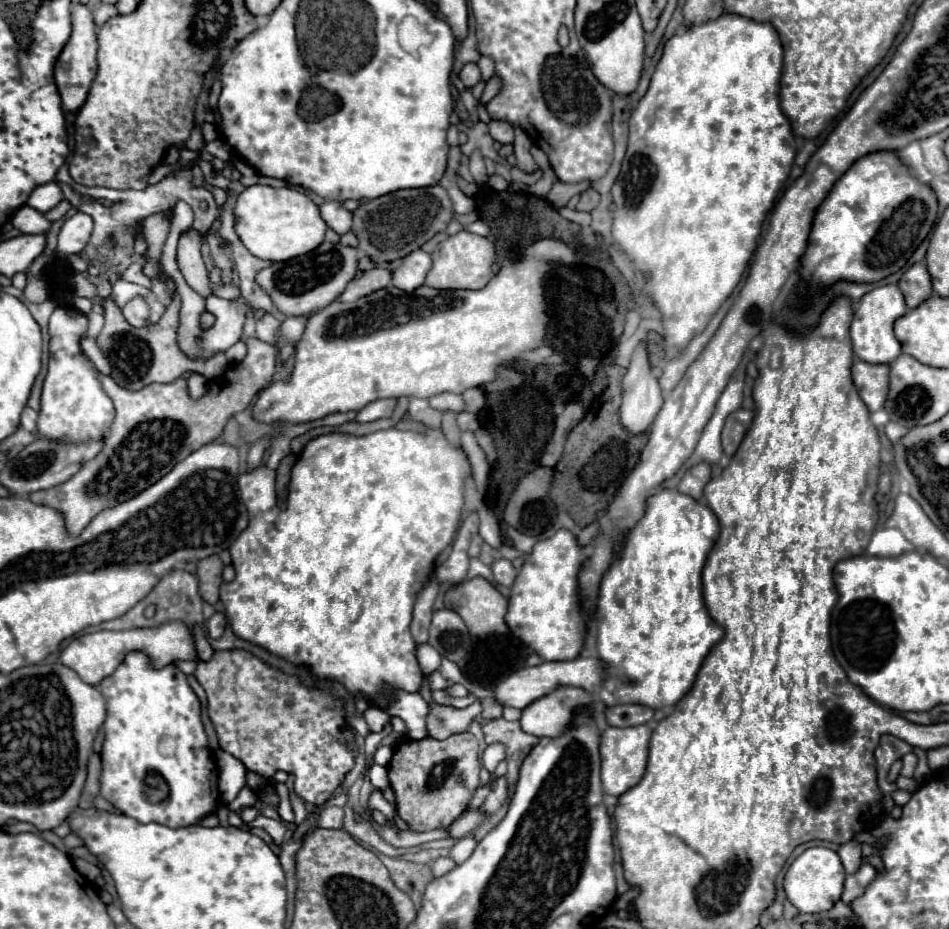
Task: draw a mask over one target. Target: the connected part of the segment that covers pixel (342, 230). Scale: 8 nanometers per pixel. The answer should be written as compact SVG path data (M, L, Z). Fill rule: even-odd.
M325 202L321 206L321 216L325 224L335 230L339 236L347 234L351 230L351 212L345 210L339 202Z

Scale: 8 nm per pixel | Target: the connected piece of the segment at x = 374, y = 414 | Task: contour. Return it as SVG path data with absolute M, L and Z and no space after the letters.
M385 398L385 400L375 400L367 404L363 410L357 412L357 422L373 422L379 418L389 418L393 414L397 400L395 398Z

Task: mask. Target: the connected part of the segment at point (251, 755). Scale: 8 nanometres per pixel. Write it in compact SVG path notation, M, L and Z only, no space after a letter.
M245 650L215 652L209 662L197 662L195 678L207 692L209 718L215 724L219 746L239 758L249 772L273 778L277 770L295 774L295 792L313 806L323 806L331 792L343 782L345 774L355 764L355 752L349 748L353 732L345 726L343 700L325 690L309 690L295 676L269 668L259 658Z

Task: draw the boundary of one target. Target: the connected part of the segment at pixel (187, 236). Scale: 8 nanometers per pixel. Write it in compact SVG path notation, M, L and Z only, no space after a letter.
M187 230L181 234L179 248L177 248L177 262L179 262L179 268L185 276L185 280L189 281L189 285L190 281L200 281L200 295L203 296L203 292L211 294L209 274L207 274L201 253L201 234L199 232Z

